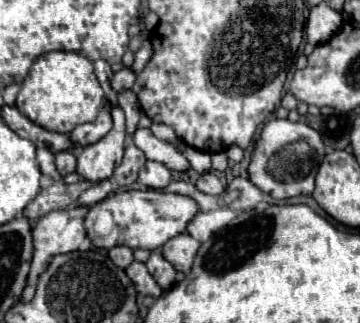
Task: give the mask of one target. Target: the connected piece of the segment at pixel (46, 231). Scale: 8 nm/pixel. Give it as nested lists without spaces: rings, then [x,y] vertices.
[[[74,206],[74,208],[68,208],[68,210],[54,210],[46,216],[42,216],[34,230],[32,230],[32,236],[34,236],[34,256],[32,256],[32,268],[30,268],[30,274],[28,274],[28,284],[24,288],[24,294],[22,294],[22,302],[28,302],[32,300],[34,296],[34,290],[36,290],[36,282],[38,282],[38,276],[48,268],[50,260],[56,256],[56,254],[64,254],[64,252],[74,252],[80,248],[82,240],[88,236],[86,234],[86,228],[84,228],[84,216],[88,214],[88,206]]]

